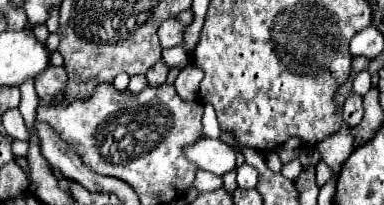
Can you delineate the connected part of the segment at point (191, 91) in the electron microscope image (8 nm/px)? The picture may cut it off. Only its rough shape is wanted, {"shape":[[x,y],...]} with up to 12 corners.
{"shape":[[189,63],[175,79],[185,101],[197,99],[203,73]]}

